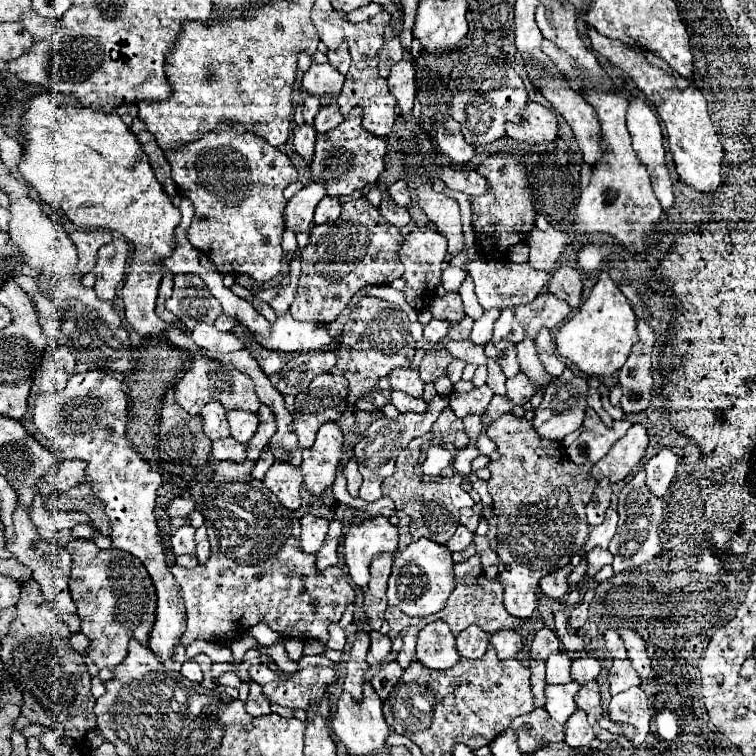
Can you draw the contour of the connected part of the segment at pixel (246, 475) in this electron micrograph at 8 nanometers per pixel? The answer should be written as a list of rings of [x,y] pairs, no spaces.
[[[261,406],[257,416],[259,416],[259,428],[251,438],[251,442],[247,444],[249,446],[247,462],[239,464],[222,461],[215,470],[215,480],[207,486],[199,502],[211,542],[209,562],[205,566],[195,566],[193,570],[183,570],[177,566],[171,568],[175,582],[181,586],[181,596],[187,608],[187,630],[181,636],[183,646],[191,644],[193,640],[207,640],[207,642],[233,640],[237,632],[245,632],[261,620],[271,630],[279,632],[285,638],[305,638],[305,640],[315,638],[327,642],[329,624],[339,622],[345,604],[355,600],[355,592],[341,568],[317,570],[315,566],[317,556],[299,550],[299,532],[301,532],[299,518],[291,510],[281,506],[277,498],[267,498],[267,488],[263,486],[263,482],[253,482],[251,478],[253,464],[277,430],[275,414],[271,412],[271,408]]]

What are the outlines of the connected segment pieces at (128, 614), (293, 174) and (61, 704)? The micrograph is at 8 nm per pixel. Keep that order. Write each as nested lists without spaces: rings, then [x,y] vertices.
[[[71,540],[67,550],[73,556],[69,590],[81,618],[81,632],[91,640],[89,658],[99,668],[111,670],[127,658],[131,638],[149,642],[155,624],[155,586],[145,566],[123,550],[99,550],[91,540]]]
[[[219,126],[217,130],[205,134],[205,138],[175,152],[165,152],[165,156],[171,164],[171,176],[179,188],[179,194],[189,198],[195,206],[195,218],[187,230],[189,242],[209,256],[221,274],[248,274],[261,282],[275,278],[283,260],[283,210],[287,206],[283,190],[291,182],[297,182],[297,170],[289,156],[267,144],[263,138],[247,134],[241,126]]]
[[[33,580],[23,582],[17,618],[11,622],[1,642],[1,660],[23,694],[21,714],[27,714],[27,710],[35,714],[37,710],[47,710],[51,720],[61,722],[65,728],[63,744],[83,750],[87,744],[87,730],[95,726],[95,698],[91,694],[91,674],[81,654],[71,648],[69,636],[67,624],[53,612],[51,602],[41,602],[37,584]]]

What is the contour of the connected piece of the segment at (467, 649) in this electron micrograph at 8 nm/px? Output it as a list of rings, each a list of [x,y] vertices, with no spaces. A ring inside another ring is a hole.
[[[469,626],[457,636],[457,650],[463,658],[481,658],[489,646],[489,634],[479,626]]]

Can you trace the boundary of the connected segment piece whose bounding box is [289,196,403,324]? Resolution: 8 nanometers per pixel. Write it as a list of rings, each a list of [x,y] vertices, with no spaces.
[[[365,196],[343,204],[337,222],[315,224],[311,228],[309,244],[301,250],[303,272],[289,310],[291,316],[295,320],[329,324],[349,306],[349,300],[359,288],[367,284],[389,284],[403,276],[403,264],[399,262],[401,242],[399,230]]]

